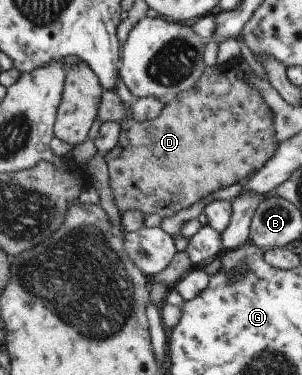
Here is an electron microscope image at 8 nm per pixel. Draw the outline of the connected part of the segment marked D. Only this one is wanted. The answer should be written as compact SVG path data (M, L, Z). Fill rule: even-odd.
M240 59L206 67L203 75L187 90L177 92L164 102L164 109L152 120L121 121L118 142L104 156L109 171L113 204L119 212L137 210L141 214L157 214L163 219L190 207L209 193L239 182L259 171L275 154L279 142L275 138L272 113L241 72Z

